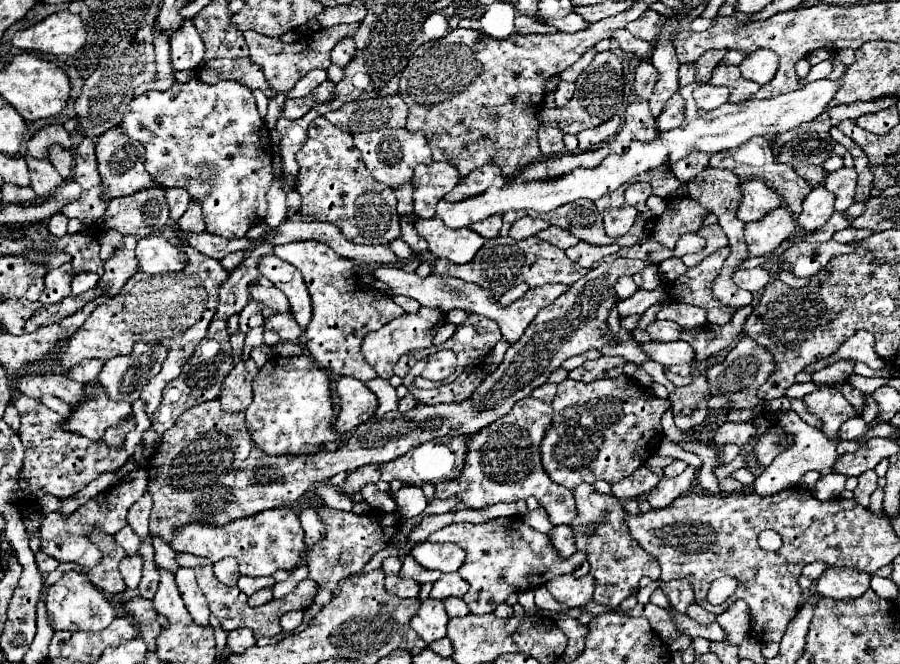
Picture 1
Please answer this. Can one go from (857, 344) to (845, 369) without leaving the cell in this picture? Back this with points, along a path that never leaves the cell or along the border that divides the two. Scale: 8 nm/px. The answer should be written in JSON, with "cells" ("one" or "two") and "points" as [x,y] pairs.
{"cells":"two","points":[[812,374],[840,360],[849,359],[855,361]]}

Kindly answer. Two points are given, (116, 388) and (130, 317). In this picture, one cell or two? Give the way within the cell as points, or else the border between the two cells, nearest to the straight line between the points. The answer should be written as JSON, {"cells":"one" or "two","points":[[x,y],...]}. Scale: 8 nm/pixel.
{"cells":"two","points":[[105,361],[131,354],[137,342],[158,344],[168,348],[167,357],[162,363],[160,372],[150,379],[150,382],[141,392],[140,398]]}

